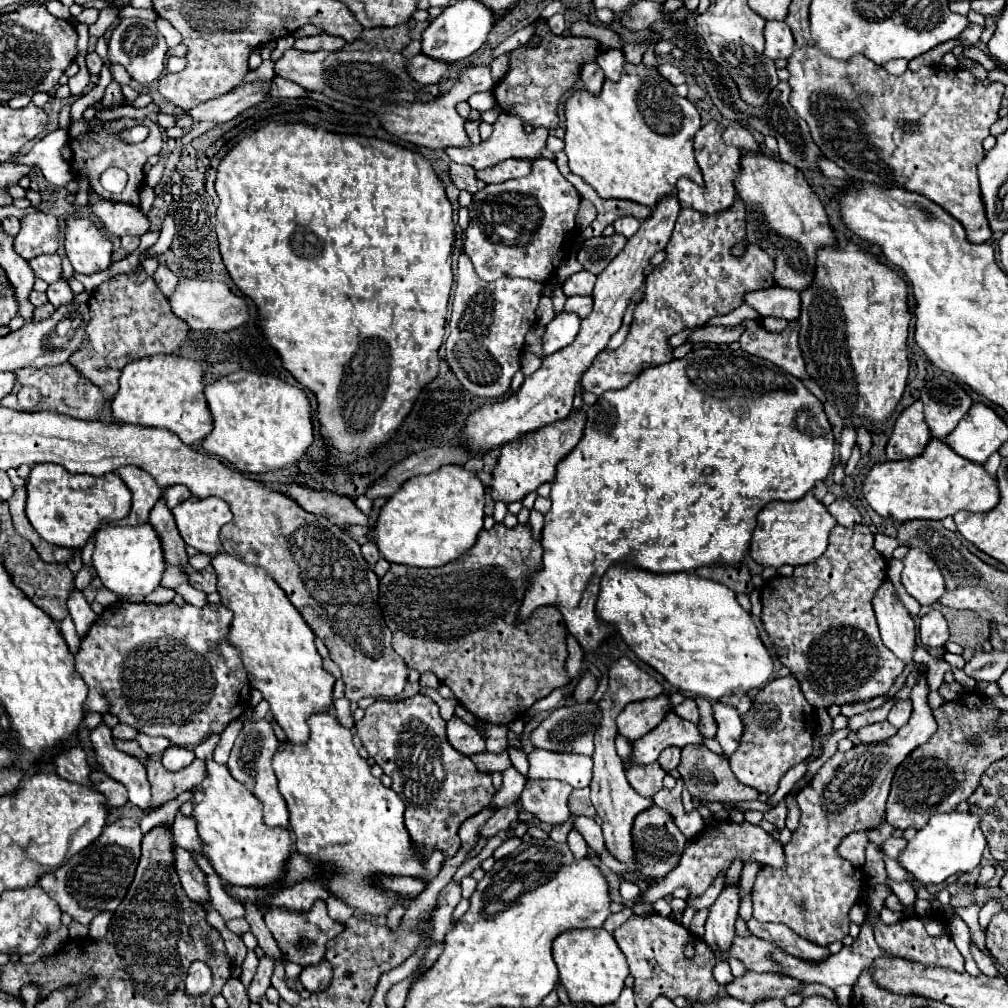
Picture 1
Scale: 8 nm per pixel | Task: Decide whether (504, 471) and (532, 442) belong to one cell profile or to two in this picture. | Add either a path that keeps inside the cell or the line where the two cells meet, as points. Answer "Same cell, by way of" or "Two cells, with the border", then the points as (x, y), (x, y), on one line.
Same cell, by way of (516, 469)

